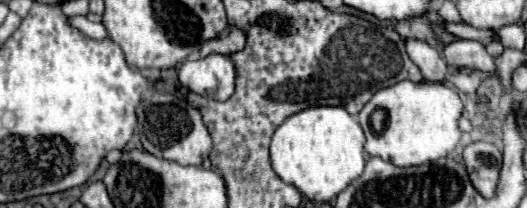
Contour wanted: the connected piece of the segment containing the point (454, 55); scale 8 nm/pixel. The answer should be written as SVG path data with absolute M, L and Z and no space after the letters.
M454 41L444 45L444 59L448 65L460 65L468 69L480 69L480 71L492 71L494 61L486 53L484 45L478 41Z

